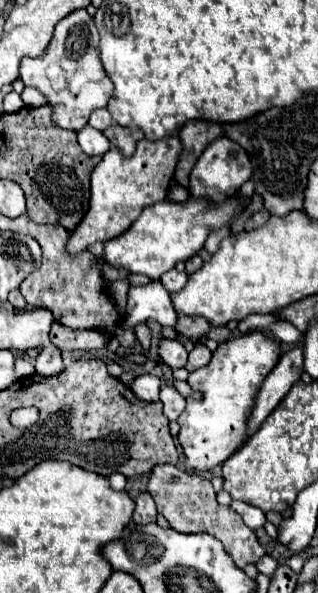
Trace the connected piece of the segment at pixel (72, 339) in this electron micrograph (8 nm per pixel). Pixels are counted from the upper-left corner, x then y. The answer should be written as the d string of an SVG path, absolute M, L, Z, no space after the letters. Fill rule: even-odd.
M56 321L52 324L50 339L61 351L103 349L109 343L107 337L97 331L73 331L73 329L65 329L64 325Z

